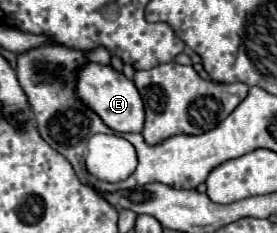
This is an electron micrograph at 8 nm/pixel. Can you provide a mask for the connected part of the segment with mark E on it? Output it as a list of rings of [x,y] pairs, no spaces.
[[[90,62],[80,68],[78,76],[78,98],[88,104],[106,126],[110,126],[114,132],[140,132],[144,126],[144,104],[142,98],[134,86],[132,80],[128,80],[124,74],[114,72],[112,66],[100,66],[96,62]]]

